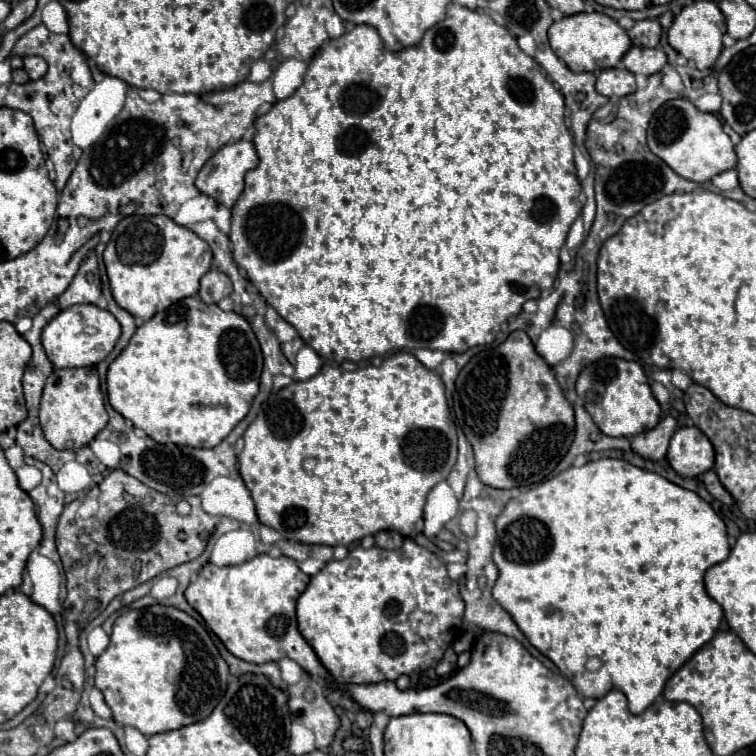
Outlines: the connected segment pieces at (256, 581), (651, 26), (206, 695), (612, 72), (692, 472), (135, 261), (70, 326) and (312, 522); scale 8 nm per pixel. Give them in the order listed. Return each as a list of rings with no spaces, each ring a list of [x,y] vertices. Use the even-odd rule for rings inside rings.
[[[223,517],[212,535],[209,546],[214,548],[216,540],[232,530],[244,526],[252,526],[254,540],[256,540],[256,558],[238,564],[238,566],[214,566],[206,564],[196,580],[184,592],[184,600],[204,618],[206,626],[222,640],[222,644],[236,656],[246,662],[254,664],[264,664],[270,660],[280,660],[280,658],[292,658],[298,662],[308,674],[330,680],[326,668],[320,664],[316,652],[312,646],[302,638],[296,626],[296,600],[304,592],[304,588],[310,582],[310,576],[306,576],[298,564],[280,555],[279,547],[270,548],[260,540],[259,522],[254,524],[244,524],[234,519]]]
[[[638,20],[634,26],[628,30],[628,36],[634,46],[646,46],[646,48],[656,48],[660,42],[662,28],[658,20]]]
[[[154,604],[154,606],[142,608],[142,610],[128,610],[128,612],[120,614],[120,616],[116,618],[116,622],[114,622],[108,648],[96,658],[94,686],[104,694],[104,700],[106,700],[106,704],[108,704],[110,710],[112,710],[112,718],[114,718],[120,726],[132,726],[132,728],[140,730],[144,736],[152,736],[152,734],[176,730],[176,728],[182,728],[182,726],[188,726],[188,724],[194,724],[194,722],[204,720],[206,716],[210,716],[210,712],[214,710],[214,706],[218,704],[218,700],[224,696],[226,682],[228,682],[228,666],[226,666],[226,662],[222,660],[222,656],[218,654],[218,650],[216,650],[216,646],[214,646],[214,642],[212,642],[208,630],[206,630],[200,622],[196,622],[192,616],[188,616],[186,612],[182,612],[182,610],[178,610],[178,608],[172,608],[172,606]]]
[[[622,66],[602,70],[600,76],[598,76],[598,80],[596,80],[596,90],[602,96],[608,96],[608,98],[628,96],[628,94],[636,92],[634,74],[628,72],[626,68],[622,68]]]
[[[678,428],[672,436],[668,462],[680,476],[700,476],[714,466],[714,450],[710,440],[696,428]]]
[[[136,214],[122,218],[114,228],[104,250],[104,266],[116,304],[136,318],[150,320],[156,312],[198,292],[200,278],[212,266],[212,250],[198,234],[168,216]]]
[[[78,304],[62,310],[42,330],[42,346],[54,368],[76,368],[96,366],[102,362],[120,338],[120,324],[108,312],[94,304]]]
[[[398,352],[390,358],[386,358],[380,366],[367,364],[350,370],[350,372],[340,372],[340,368],[334,368],[325,364],[310,380],[302,382],[292,382],[290,386],[282,388],[284,392],[272,394],[264,404],[262,410],[258,412],[256,420],[246,428],[244,432],[244,450],[238,456],[240,462],[240,478],[244,480],[246,488],[252,494],[252,500],[256,504],[258,520],[264,526],[270,526],[276,530],[282,538],[286,540],[298,540],[304,544],[326,544],[326,546],[350,546],[352,542],[362,540],[364,536],[372,536],[380,530],[394,530],[402,536],[414,538],[416,534],[422,532],[422,508],[426,502],[426,494],[430,488],[450,474],[452,466],[456,464],[456,426],[450,422],[450,412],[444,396],[444,382],[434,370],[422,368],[422,364],[416,360],[414,354],[410,352]],[[306,458],[316,458],[316,468],[312,474],[306,474],[302,468]]]

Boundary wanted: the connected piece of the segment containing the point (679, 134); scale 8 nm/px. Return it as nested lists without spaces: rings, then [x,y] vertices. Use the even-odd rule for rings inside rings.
[[[688,98],[668,100],[654,112],[648,126],[648,148],[676,174],[692,182],[706,182],[712,176],[736,166],[734,144],[722,130],[718,116],[700,112]]]

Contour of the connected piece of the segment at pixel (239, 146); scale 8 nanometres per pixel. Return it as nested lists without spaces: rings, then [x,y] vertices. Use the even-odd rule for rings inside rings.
[[[240,140],[222,146],[198,172],[196,188],[220,206],[232,208],[244,190],[244,176],[258,166],[254,144]]]

